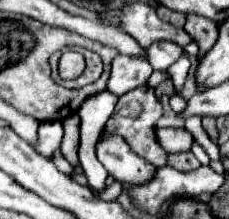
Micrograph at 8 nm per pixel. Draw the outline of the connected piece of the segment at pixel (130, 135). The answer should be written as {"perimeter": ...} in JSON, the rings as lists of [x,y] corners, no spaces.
{"perimeter":[[[143,84],[143,86],[131,90],[119,98],[117,108],[115,108],[113,116],[109,118],[105,130],[123,136],[137,156],[141,156],[147,162],[151,162],[153,166],[161,168],[161,166],[165,166],[165,158],[167,158],[167,152],[159,146],[159,142],[155,138],[155,122],[161,118],[161,114],[163,114],[163,108],[155,96],[155,90],[147,84]]]}

